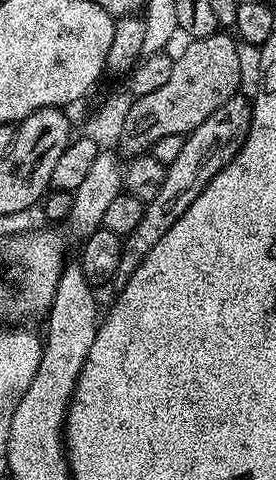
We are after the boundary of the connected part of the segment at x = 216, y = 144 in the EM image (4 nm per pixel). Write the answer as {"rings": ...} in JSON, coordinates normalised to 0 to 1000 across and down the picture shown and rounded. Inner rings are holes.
{"rings":[[[855,198],[801,215],[801,223],[786,223],[786,231],[772,231],[772,240],[757,240],[757,248],[728,256],[728,265],[667,283],[641,331],[627,331],[605,346],[605,371],[598,381],[583,381],[583,398],[569,398],[562,413],[522,425],[496,473],[482,473],[482,481],[467,481],[446,496],[438,550],[417,567],[420,596],[442,598],[475,579],[482,565],[511,556],[525,531],[540,531],[554,513],[594,494],[598,481],[612,481],[612,473],[627,473],[627,465],[641,465],[656,448],[670,448],[685,423],[699,423],[699,415],[714,415],[714,406],[743,398],[772,365],[786,365],[786,356],[812,352],[866,321],[906,263],[909,210],[880,204],[880,198]]]}

